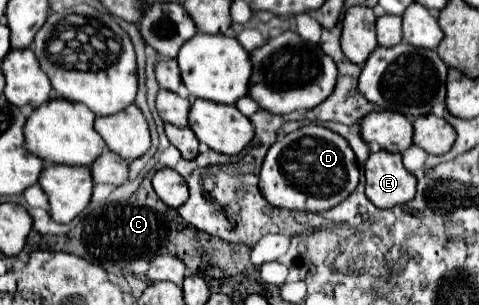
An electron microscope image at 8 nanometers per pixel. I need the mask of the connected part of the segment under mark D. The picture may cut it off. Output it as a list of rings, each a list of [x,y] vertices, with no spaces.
[[[307,124],[285,134],[269,148],[263,160],[259,188],[263,198],[277,208],[323,212],[343,202],[355,190],[357,182],[359,166],[349,142],[329,128]]]

